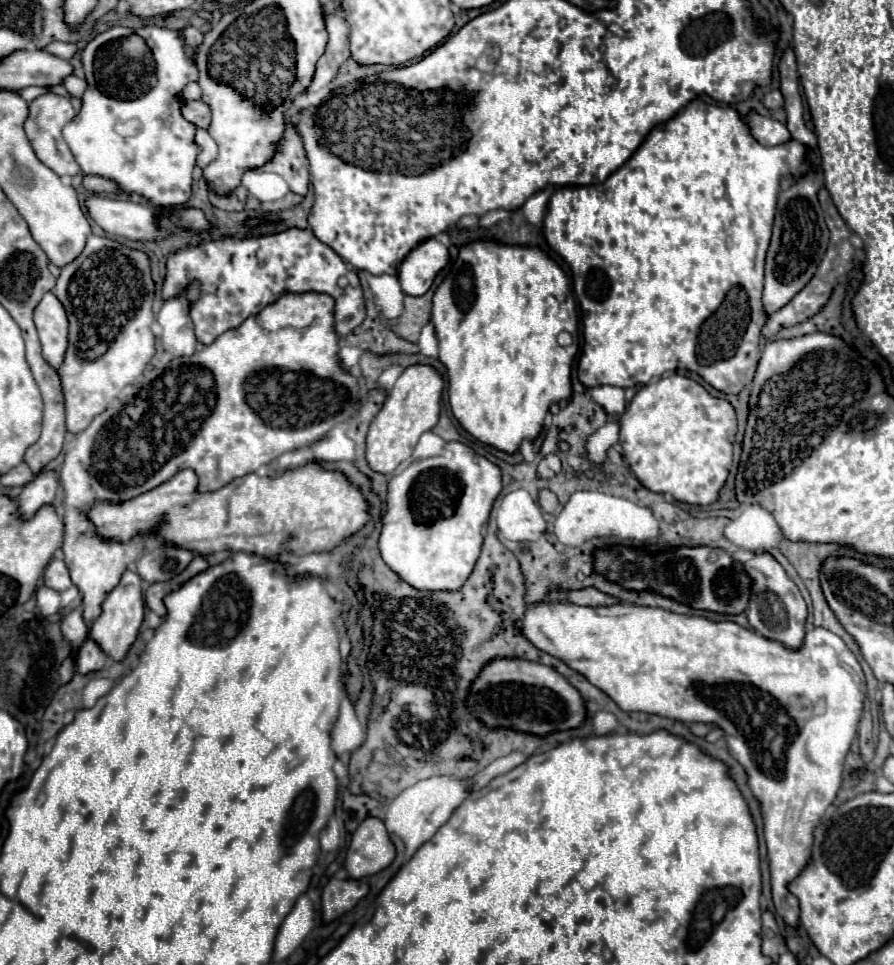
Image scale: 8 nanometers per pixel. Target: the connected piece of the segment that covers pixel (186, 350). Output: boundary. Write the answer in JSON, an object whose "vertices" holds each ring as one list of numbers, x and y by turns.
{"vertices":[[192,283,184,297,164,301,164,307,158,313,158,323,164,327,162,347,174,357,192,355,196,351,198,341,194,337,194,325,188,313,188,303,196,297,196,291,198,285]]}

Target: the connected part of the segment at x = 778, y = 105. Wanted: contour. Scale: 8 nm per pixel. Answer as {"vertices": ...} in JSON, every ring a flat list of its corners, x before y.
{"vertices":[[768,91,768,93,762,97,762,105,768,107,768,109,782,109,782,105,784,105,782,93,780,93,780,91]]}

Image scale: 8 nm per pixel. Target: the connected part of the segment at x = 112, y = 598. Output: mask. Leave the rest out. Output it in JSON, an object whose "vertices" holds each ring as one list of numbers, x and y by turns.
{"vertices":[[126,571,122,575,120,583,126,583,126,585,118,585,106,595,106,599,102,603,102,613,90,627,90,639,96,641,100,645,100,649,114,661,126,659,132,643,136,641,136,637,140,633,140,627,144,621,144,609,146,609,144,595,142,595,142,579,136,573]]}

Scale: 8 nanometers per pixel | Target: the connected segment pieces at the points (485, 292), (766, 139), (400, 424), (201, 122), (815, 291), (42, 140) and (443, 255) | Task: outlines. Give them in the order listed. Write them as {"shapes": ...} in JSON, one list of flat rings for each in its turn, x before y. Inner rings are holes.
{"shapes":[[[476,241,460,249,458,257,448,265,446,277,442,285,434,293,434,305,432,305,432,317,430,317,436,337,438,337,438,347,440,347,440,361,444,363,448,371,448,393,450,393,450,407,454,417,460,421,464,431,468,431,472,437,476,437,482,443,488,443,496,447,498,451,504,453,516,453,524,441,534,441,540,437,544,429,544,417,550,411,552,403,560,401,570,401,572,399,572,381,570,381,570,371,572,371,572,361,578,353,578,315,576,315,576,301,570,289,570,281,566,273,560,269,556,261,546,257,540,249,532,247,508,247,492,241],[562,331,568,331,572,335,572,345,562,347,558,345,558,335]],[[755,111,749,112,743,118,752,135,762,145,782,145,790,139,790,133,788,133,786,125,782,125,776,120,761,116]],[[414,365,404,369,404,373,398,377,392,393,386,397,384,407,380,409,368,431,366,461,372,471,392,475,396,467,412,455,420,435,434,429,440,413,442,387,444,387,442,377,432,367]],[[184,101,180,109,184,119,192,121,196,127,206,129,210,125,210,109,202,101]],[[820,189,818,199,820,199,820,205,822,205,822,209,824,209,824,213,826,213,826,225,828,225,828,229,830,229,830,245,828,245,828,251,826,251,822,263,818,265,816,275,810,279,810,283,808,283,788,305,784,305,780,311,768,315,768,321,766,321,764,329,762,329,762,335,764,335,764,337,772,337,772,335,776,335,782,327,786,327,786,325,796,325,796,323,806,321,806,319,810,319,812,315,816,315,816,313,822,309,822,305,828,301,828,297,830,297,830,293,832,293,832,287,836,285,836,279,842,277,842,275,846,275,846,273,852,269,854,247,852,247,850,241,848,241,850,229,848,229,848,225,844,223,844,219,840,217,838,209,834,207,834,203,832,203,832,199,830,199,830,195,828,195,826,189]],[[46,93,46,95,42,95,42,97,38,97,38,99,34,99,30,103,30,117,24,123,26,135,28,135,30,143,32,143,38,159,44,165,48,165,54,173,58,173,60,177,74,177,74,175,80,173,80,165,76,165,76,161,72,157,72,151,68,149,68,145,62,139,62,127,68,121,72,121,72,117,76,117,76,111,74,111,72,103,66,97]],[[428,239,420,243,408,253,398,269,398,281,404,293,412,297,424,295,432,287,436,275,448,265,448,261,450,251,442,241]]]}

